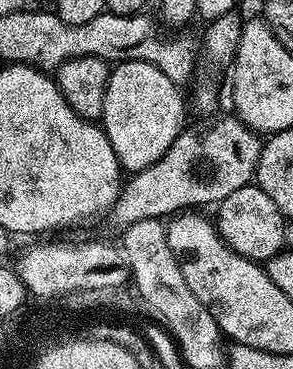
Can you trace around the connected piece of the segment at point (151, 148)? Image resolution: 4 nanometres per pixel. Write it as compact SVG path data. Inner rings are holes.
M127 59L124 63L112 66L109 85L105 89L105 109L101 126L103 132L109 137L109 143L113 145L113 151L119 158L119 166L124 172L134 173L153 165L153 161L161 161L169 145L173 145L175 138L184 131L183 99L185 103L185 95L179 91L182 91L180 84L169 81L169 77L165 77L165 73L161 73L161 69L157 69L157 65L149 61Z

